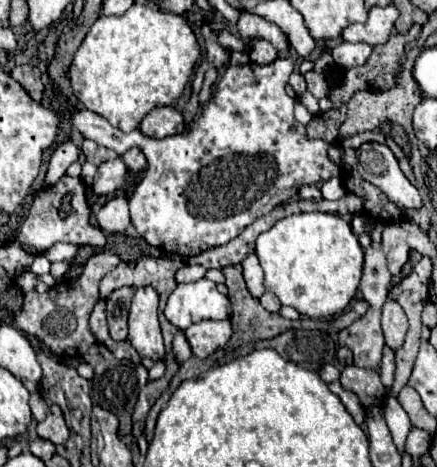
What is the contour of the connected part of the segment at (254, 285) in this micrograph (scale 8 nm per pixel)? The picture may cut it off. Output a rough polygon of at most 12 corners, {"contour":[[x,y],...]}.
{"contour":[[255,256],[241,263],[249,292],[261,298],[263,270]]}

